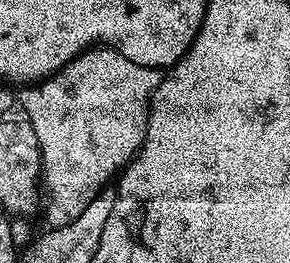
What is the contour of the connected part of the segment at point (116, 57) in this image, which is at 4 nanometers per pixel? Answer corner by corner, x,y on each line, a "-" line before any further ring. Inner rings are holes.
93,47
85,53
79,53
69,65
64,65
46,80
33,83
23,90
22,102
30,122
34,123
34,135
38,135
49,226
74,223
74,219
78,219
78,215
90,207
101,189
111,182
108,180
112,176
113,180
140,152
148,130
150,98
161,76
161,70
142,67
126,59
126,55
116,49

